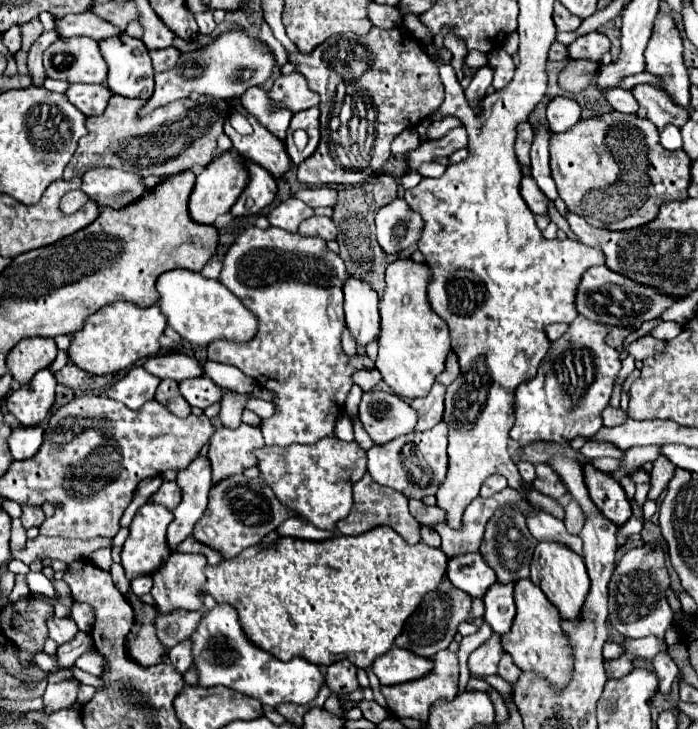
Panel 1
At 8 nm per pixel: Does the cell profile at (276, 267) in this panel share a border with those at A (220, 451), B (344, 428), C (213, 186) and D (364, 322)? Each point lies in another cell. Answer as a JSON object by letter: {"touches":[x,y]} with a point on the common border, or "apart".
{"A":{"touches":[262,434]},"B":{"touches":[334,422]},"C":"apart","D":{"touches":[342,302]}}

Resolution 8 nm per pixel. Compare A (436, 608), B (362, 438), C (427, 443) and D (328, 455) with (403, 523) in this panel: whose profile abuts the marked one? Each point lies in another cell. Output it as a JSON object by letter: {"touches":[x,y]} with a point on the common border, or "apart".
{"A":"apart","B":"apart","C":{"touches":[387,486]},"D":{"touches":[352,500]}}

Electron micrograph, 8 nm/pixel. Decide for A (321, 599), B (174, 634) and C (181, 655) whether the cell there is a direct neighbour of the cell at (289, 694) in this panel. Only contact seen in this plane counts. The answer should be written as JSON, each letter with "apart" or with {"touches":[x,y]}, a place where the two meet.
{"A":{"touches":[261,647]},"B":{"touches":[196,625]},"C":{"touches":[190,652]}}

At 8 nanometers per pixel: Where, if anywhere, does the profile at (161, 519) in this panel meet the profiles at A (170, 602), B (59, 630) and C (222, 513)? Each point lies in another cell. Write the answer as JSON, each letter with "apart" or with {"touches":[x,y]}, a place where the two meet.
{"A":{"touches":[162,563]},"B":"apart","C":"apart"}

